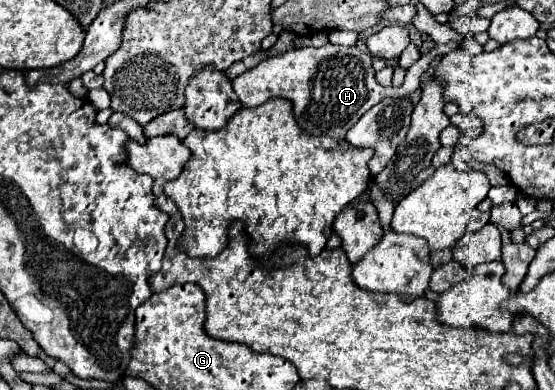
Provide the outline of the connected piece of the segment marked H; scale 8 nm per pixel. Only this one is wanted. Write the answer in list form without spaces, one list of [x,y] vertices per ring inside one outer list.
[[[326,44],[320,48],[298,48],[288,50],[278,56],[270,56],[252,70],[246,70],[232,86],[242,102],[242,106],[258,106],[270,98],[288,98],[294,104],[296,122],[302,126],[304,132],[314,136],[332,136],[336,140],[344,140],[346,132],[368,112],[376,102],[384,100],[386,96],[406,96],[420,86],[422,74],[430,68],[438,54],[446,54],[452,46],[442,46],[424,54],[408,72],[406,80],[400,88],[384,88],[374,80],[372,56],[362,52],[356,46],[338,46]]]

